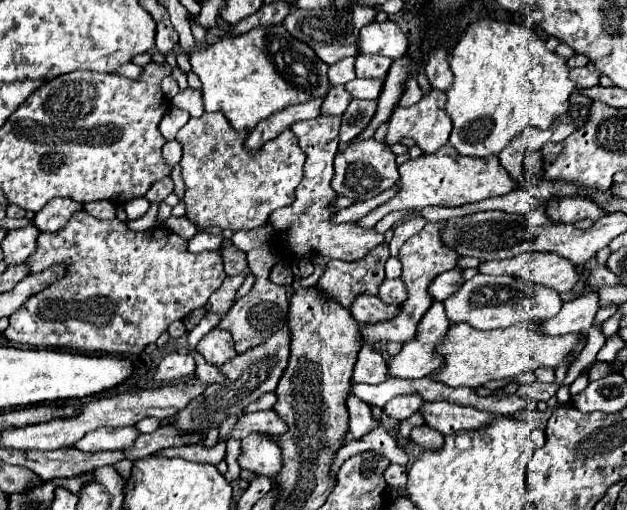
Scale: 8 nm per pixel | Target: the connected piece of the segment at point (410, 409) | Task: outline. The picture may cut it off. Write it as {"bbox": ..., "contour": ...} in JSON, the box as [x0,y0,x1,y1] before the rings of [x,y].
{"bbox":[383,395,421,421],"contour":[[[401,395],[401,397],[395,397],[395,399],[391,399],[385,407],[383,407],[383,411],[391,417],[391,419],[395,419],[395,421],[405,421],[405,419],[409,419],[419,407],[421,407],[421,397],[417,395]]]}

